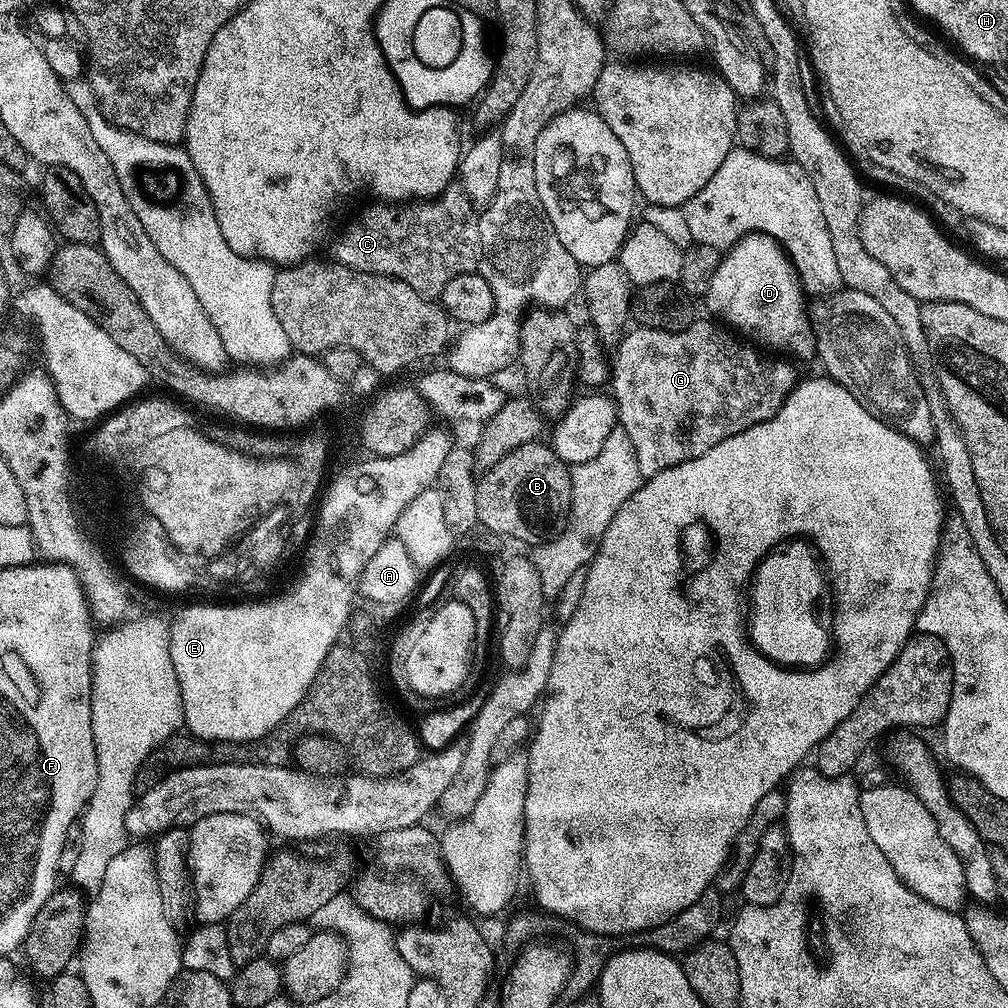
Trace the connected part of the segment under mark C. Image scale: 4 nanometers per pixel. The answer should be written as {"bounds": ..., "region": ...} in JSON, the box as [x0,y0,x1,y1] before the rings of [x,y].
{"bounds":[331,182,480,301],"region":[[[453,182],[436,196],[416,198],[411,202],[375,202],[364,208],[332,244],[331,259],[337,264],[375,276],[401,280],[420,296],[435,301],[446,290],[446,284],[460,274],[475,272],[480,267],[480,212],[463,185]]]}

